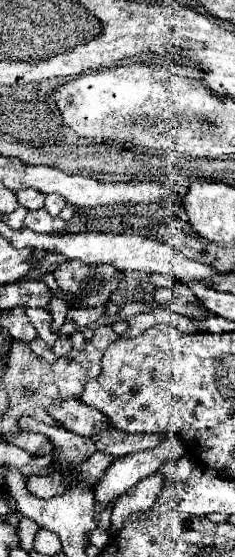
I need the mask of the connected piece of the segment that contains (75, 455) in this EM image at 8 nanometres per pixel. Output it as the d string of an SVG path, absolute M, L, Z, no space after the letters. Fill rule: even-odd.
M22 417L20 419L20 429L22 431L34 431L34 433L42 433L48 439L52 439L56 443L56 455L60 459L62 467L74 469L80 463L84 463L94 451L96 445L90 437L82 437L82 435L74 435L66 429L60 429L58 425L46 425L42 421L34 421L32 417Z

